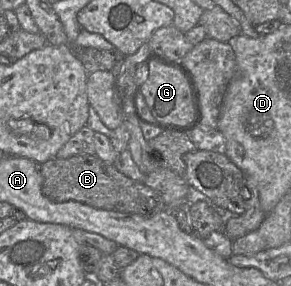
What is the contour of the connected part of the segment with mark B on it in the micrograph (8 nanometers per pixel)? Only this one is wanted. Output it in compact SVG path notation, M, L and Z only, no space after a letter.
M79 154L65 159L51 159L39 166L42 194L53 202L77 201L91 207L140 216L154 216L166 210L158 192L142 182L122 174L114 163L107 163L95 154Z

